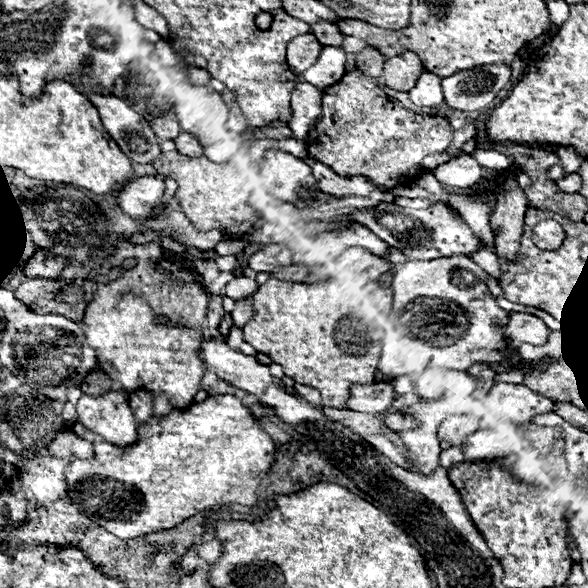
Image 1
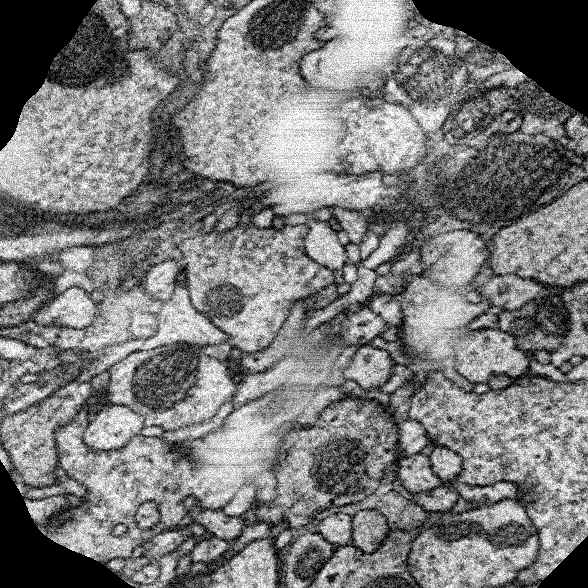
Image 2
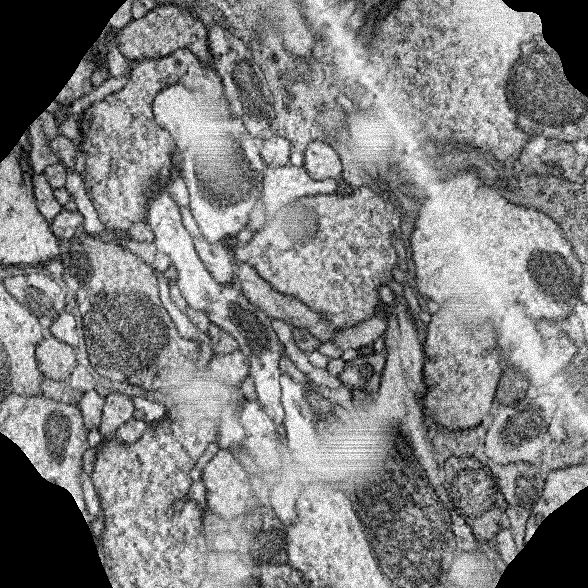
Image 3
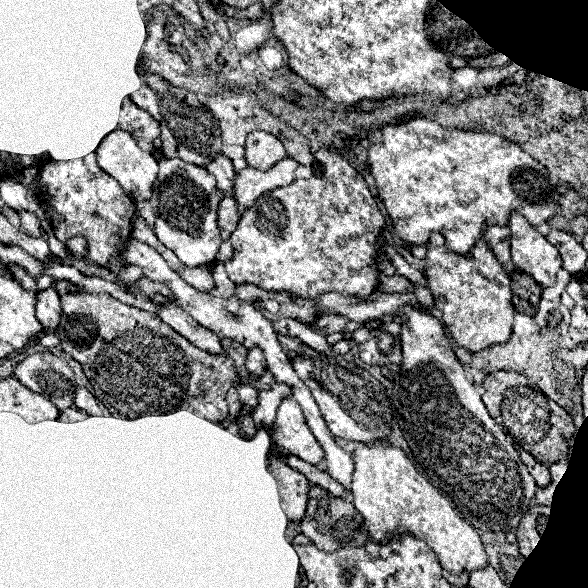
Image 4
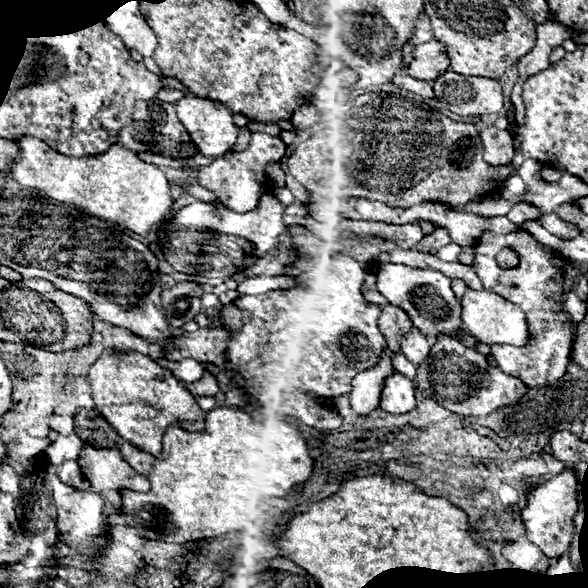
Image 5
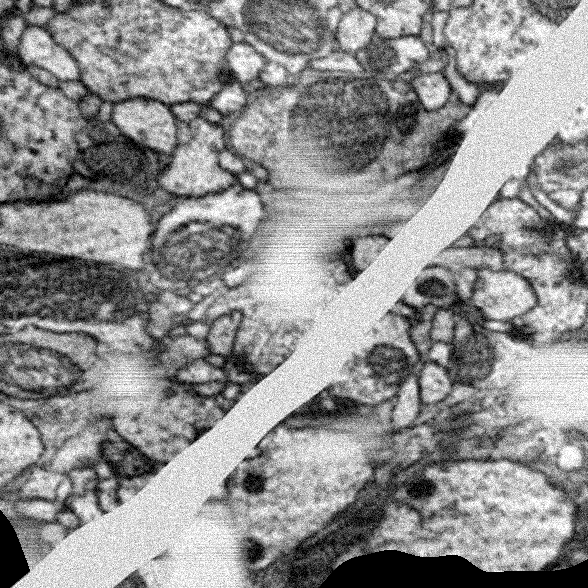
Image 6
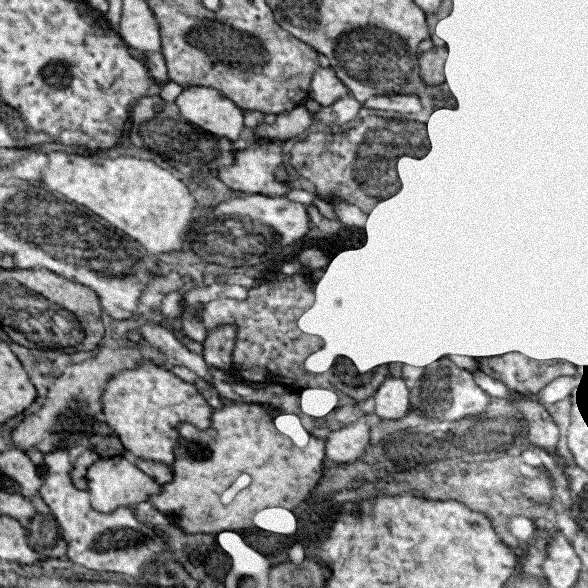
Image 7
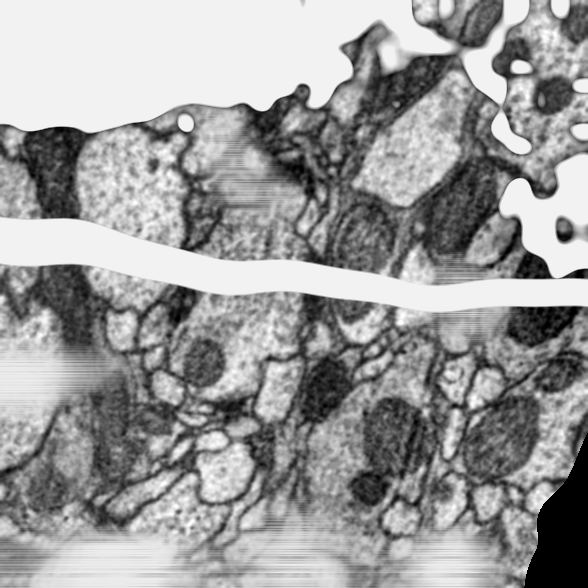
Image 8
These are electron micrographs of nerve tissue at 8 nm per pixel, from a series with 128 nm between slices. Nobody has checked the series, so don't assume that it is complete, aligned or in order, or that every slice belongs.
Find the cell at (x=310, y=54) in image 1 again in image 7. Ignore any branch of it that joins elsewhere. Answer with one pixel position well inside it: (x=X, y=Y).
(x=294, y=124)

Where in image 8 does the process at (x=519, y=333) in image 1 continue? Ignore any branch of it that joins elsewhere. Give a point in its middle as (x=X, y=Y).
(x=226, y=474)

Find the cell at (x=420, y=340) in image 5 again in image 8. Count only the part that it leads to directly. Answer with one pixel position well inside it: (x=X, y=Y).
(x=240, y=427)

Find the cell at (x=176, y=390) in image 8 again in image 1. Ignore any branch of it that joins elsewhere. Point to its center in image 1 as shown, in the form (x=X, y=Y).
(x=368, y=399)

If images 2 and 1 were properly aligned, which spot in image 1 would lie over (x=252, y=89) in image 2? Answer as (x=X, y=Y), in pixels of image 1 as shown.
(x=183, y=474)

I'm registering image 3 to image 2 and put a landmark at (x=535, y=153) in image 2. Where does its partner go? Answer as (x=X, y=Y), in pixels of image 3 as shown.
(x=423, y=551)

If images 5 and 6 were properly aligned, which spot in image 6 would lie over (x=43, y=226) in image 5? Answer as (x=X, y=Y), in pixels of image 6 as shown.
(x=24, y=278)

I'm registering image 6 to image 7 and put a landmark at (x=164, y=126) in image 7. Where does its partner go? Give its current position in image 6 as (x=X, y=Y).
(x=108, y=153)

